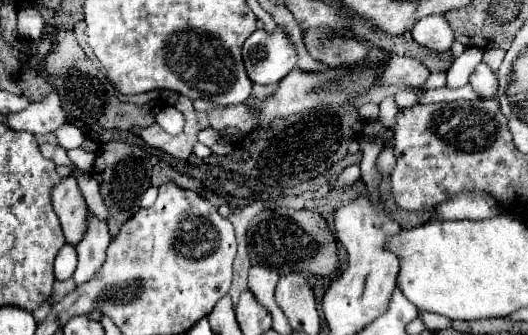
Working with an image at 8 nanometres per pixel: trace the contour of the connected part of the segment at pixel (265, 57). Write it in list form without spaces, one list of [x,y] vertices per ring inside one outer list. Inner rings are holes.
[[[278,27],[272,35],[264,29],[256,29],[244,43],[244,67],[252,83],[270,85],[284,79],[296,65],[296,49],[286,37],[286,31]]]

